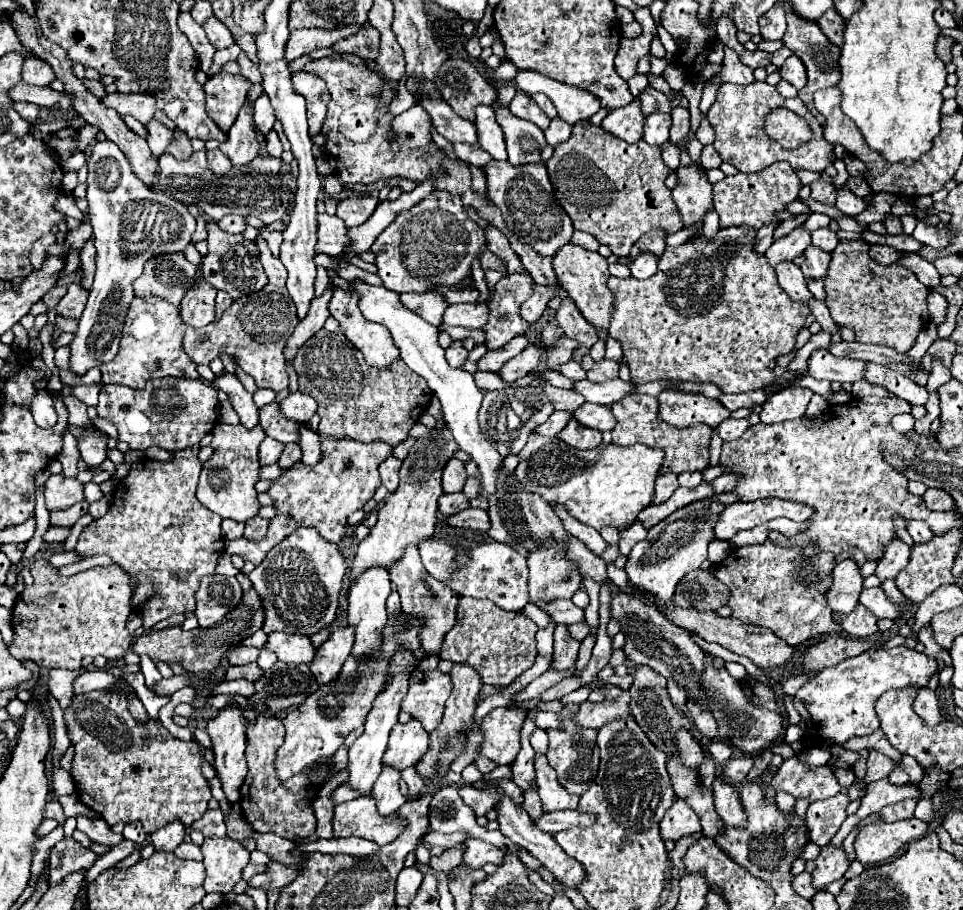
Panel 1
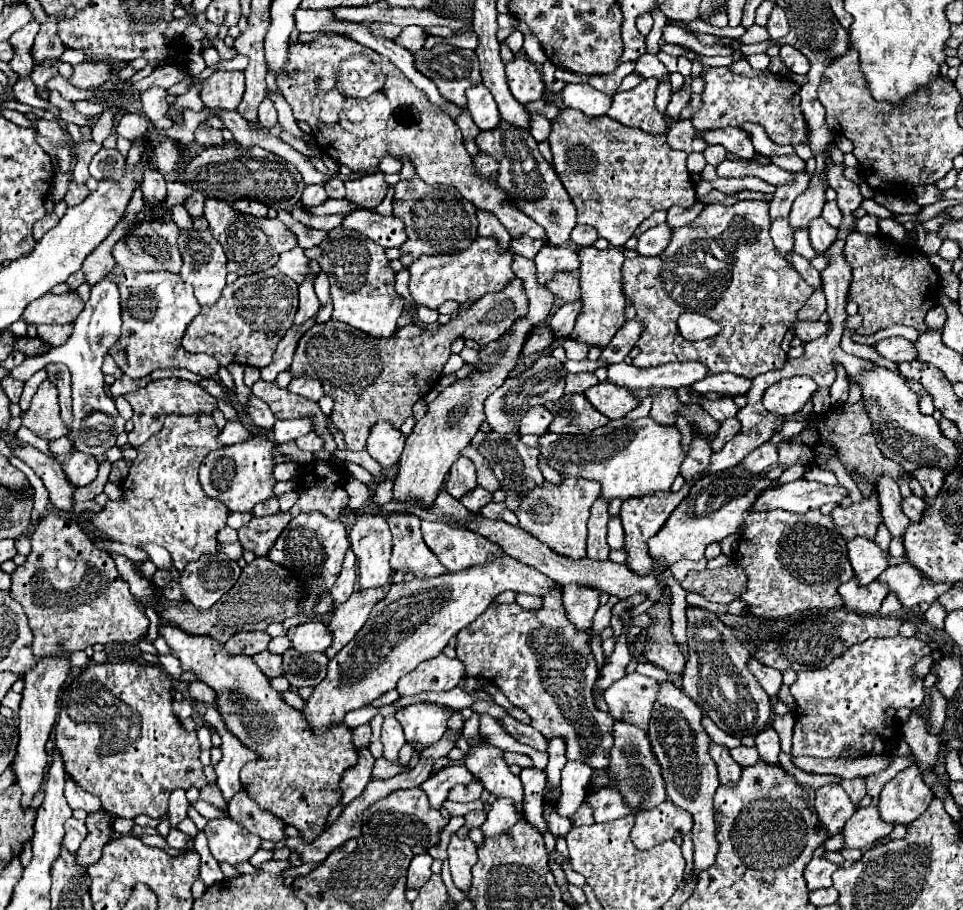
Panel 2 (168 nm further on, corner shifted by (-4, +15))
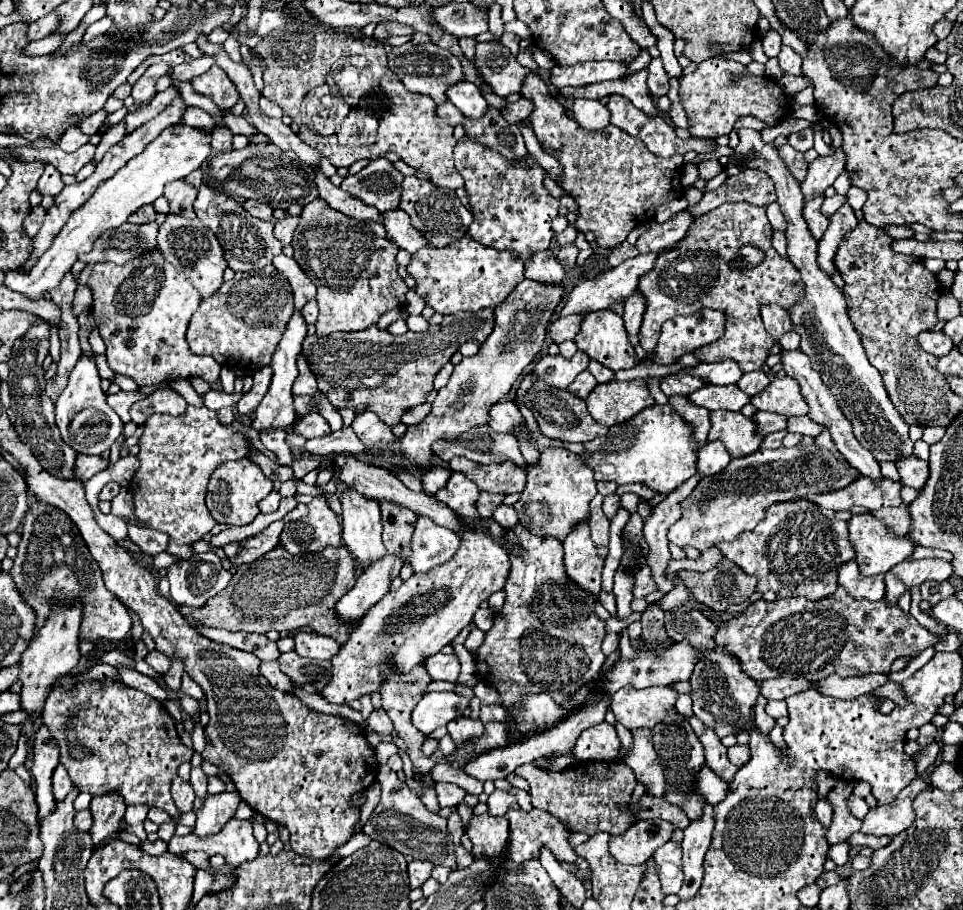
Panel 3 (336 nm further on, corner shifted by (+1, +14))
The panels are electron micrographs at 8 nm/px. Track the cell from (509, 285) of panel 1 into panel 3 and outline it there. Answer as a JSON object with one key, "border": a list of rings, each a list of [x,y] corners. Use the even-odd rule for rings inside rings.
{"border":[[[480,310],[480,312],[462,312],[462,314],[450,314],[444,316],[444,322],[440,326],[430,326],[426,332],[406,332],[402,336],[392,336],[386,330],[378,330],[372,326],[370,330],[362,332],[334,332],[330,336],[306,336],[302,354],[306,356],[316,380],[318,390],[328,396],[330,404],[334,408],[356,408],[358,404],[368,404],[372,412],[380,416],[382,422],[388,426],[394,426],[400,422],[400,416],[418,404],[426,402],[426,396],[432,392],[434,378],[442,370],[442,366],[450,360],[450,356],[458,350],[458,346],[466,340],[478,338],[478,342],[484,342],[490,336],[490,330],[494,326],[494,310]]]}

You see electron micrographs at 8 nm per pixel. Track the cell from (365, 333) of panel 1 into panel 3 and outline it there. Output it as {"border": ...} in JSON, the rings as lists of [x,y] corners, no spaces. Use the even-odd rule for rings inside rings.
{"border":[[[316,198],[304,206],[300,224],[294,230],[292,248],[294,260],[318,288],[316,302],[320,316],[314,324],[318,336],[366,330],[388,310],[404,306],[404,296],[408,314],[420,314],[426,306],[426,302],[414,290],[408,290],[396,272],[398,246],[376,236],[366,222],[330,208],[330,204],[326,204],[322,198]]]}

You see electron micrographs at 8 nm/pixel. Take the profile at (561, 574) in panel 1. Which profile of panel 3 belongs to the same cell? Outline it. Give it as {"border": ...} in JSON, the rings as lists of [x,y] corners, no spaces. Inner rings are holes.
{"border":[[[550,446],[540,450],[538,462],[530,464],[526,474],[528,484],[522,492],[522,498],[514,504],[520,524],[526,526],[532,534],[564,540],[572,532],[572,528],[588,516],[588,504],[596,496],[594,472],[578,454],[566,448]]]}

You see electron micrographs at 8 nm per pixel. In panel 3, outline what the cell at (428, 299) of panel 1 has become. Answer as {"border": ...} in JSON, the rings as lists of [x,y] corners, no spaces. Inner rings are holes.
{"border":[[[470,234],[462,236],[452,246],[436,248],[424,246],[408,264],[410,276],[418,282],[416,292],[440,314],[456,314],[456,312],[478,312],[482,308],[496,308],[506,296],[524,280],[524,264],[518,254],[510,254],[510,250],[498,252],[494,248],[486,248]]]}

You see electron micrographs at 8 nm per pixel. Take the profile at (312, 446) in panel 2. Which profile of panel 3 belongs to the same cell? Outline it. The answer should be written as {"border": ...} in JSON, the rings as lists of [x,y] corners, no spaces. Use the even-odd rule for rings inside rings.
{"border":[[[342,428],[334,434],[312,438],[306,442],[306,452],[316,456],[330,456],[330,454],[360,454],[366,450],[352,428]]]}

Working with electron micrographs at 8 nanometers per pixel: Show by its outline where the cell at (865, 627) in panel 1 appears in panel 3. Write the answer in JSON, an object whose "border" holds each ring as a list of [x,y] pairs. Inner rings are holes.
{"border":[[[856,560],[846,562],[842,570],[838,570],[838,584],[846,588],[852,598],[866,598],[866,600],[882,600],[884,598],[884,574],[878,576],[862,576],[858,570]]]}

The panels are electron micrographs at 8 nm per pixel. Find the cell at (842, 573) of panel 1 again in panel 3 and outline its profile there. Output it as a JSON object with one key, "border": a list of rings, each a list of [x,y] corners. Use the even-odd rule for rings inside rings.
{"border":[[[852,516],[850,542],[856,548],[856,562],[862,576],[884,574],[898,562],[912,556],[916,544],[908,536],[896,536],[876,516]]]}

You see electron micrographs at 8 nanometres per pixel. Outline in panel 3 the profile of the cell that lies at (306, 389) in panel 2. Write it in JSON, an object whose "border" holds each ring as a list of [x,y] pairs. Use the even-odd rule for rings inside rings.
{"border":[[[302,354],[298,356],[298,370],[300,370],[300,374],[298,374],[296,382],[294,382],[292,394],[294,396],[300,396],[300,394],[314,396],[318,392],[316,378],[314,378],[314,374],[312,374],[312,370],[310,370],[310,366],[308,366],[308,362],[306,362],[306,358]]]}

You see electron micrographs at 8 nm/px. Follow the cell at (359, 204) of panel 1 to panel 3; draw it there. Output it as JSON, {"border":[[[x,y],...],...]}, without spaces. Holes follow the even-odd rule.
{"border":[[[386,158],[368,162],[356,176],[346,176],[340,184],[342,190],[360,198],[362,202],[378,208],[380,212],[398,210],[402,198],[402,174]]]}

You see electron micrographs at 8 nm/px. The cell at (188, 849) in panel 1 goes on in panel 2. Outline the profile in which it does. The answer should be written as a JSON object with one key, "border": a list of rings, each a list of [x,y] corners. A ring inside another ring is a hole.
{"border":[[[171,829],[169,835],[167,835],[167,843],[169,843],[169,847],[175,847],[175,849],[183,849],[183,851],[185,851],[189,841],[191,841],[191,837],[185,835],[185,833],[179,831],[179,829]]]}

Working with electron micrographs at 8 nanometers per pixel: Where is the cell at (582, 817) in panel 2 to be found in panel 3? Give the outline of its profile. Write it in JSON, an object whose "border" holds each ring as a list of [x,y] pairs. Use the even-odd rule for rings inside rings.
{"border":[[[584,760],[574,762],[562,772],[546,772],[536,768],[534,764],[526,764],[520,766],[516,774],[528,780],[532,806],[558,816],[574,832],[586,832],[590,836],[596,832],[608,832],[612,836],[618,836],[624,834],[636,820],[628,810],[630,796],[636,788],[636,778],[630,766],[626,766],[624,762],[618,764]]]}

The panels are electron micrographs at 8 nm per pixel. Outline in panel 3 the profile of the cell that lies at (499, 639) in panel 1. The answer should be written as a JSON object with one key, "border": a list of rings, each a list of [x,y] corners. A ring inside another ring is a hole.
{"border":[[[516,524],[514,528],[506,530],[504,542],[508,546],[516,544],[522,548],[522,554],[516,554],[508,548],[510,556],[510,574],[506,578],[506,602],[502,610],[494,618],[494,626],[486,632],[486,640],[480,650],[474,654],[474,660],[480,658],[488,666],[486,682],[490,682],[502,696],[504,708],[510,708],[514,702],[524,700],[530,694],[546,692],[556,702],[566,700],[574,692],[578,692],[586,682],[592,682],[594,676],[602,670],[606,656],[600,650],[600,644],[606,636],[602,630],[602,620],[594,612],[596,596],[586,594],[578,584],[566,578],[564,570],[564,550],[558,538],[542,538],[530,534],[524,526]]]}

